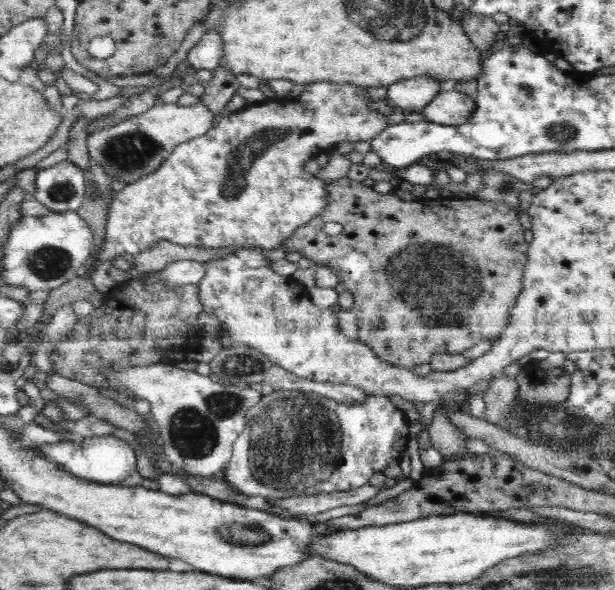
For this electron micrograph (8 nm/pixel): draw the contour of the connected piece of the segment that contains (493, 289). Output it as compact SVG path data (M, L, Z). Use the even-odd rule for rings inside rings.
M345 176L327 185L325 209L317 217L311 218L306 224L299 226L288 237L288 240L282 243L281 249L297 251L303 257L315 261L317 265L325 265L325 267L332 269L337 274L340 283L345 285L345 290L352 293L354 297L354 305L351 310L355 313L358 321L357 325L359 327L359 340L361 340L361 344L369 347L374 355L380 357L386 363L396 365L396 367L412 369L415 365L429 363L429 361L432 361L432 357L439 353L462 354L483 340L492 341L498 339L505 331L510 316L510 309L515 305L518 295L522 290L523 272L525 271L528 258L528 243L523 236L525 229L521 226L517 213L518 211L514 204L484 201L478 198L461 199L451 197L448 194L431 200L422 198L413 201L401 201L393 193L379 195L377 191L373 191L373 187L367 187L363 185L363 182L351 180ZM325 223L341 223L343 230L338 235L328 235L323 230ZM437 259L439 259L441 267L443 267L443 261L445 261L445 267L449 263L451 269L437 269Z

